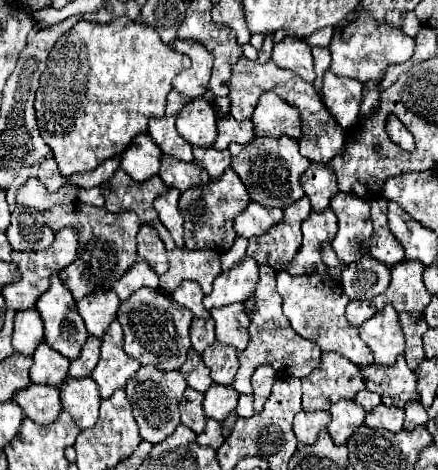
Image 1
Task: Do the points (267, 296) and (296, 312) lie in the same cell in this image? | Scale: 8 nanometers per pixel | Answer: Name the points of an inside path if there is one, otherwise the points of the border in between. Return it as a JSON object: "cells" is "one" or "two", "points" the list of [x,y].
{"cells":"two","points":[[276,272],[276,288],[282,297],[283,313],[287,316],[291,327],[301,337],[317,343],[322,352]]}

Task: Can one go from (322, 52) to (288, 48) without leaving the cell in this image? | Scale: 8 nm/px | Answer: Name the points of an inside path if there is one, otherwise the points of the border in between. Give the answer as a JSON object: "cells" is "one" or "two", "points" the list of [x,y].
{"cells":"two","points":[[311,47],[311,51],[314,57],[314,70],[316,73],[316,79],[313,84]]}

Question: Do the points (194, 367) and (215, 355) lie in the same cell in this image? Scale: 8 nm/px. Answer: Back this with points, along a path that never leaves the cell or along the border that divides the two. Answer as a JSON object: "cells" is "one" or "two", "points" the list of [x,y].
{"cells":"two","points":[[202,354],[203,361],[205,362],[205,365],[207,365],[207,367],[209,368],[211,379],[214,382]]}

